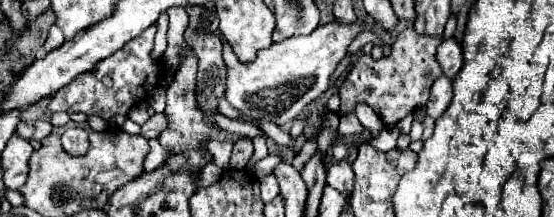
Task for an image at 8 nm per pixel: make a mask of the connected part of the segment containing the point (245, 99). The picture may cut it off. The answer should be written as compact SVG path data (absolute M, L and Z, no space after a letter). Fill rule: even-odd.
M360 19L352 23L332 21L318 25L318 29L306 37L290 37L260 50L254 63L248 66L238 61L230 49L230 43L224 43L224 61L230 69L226 79L226 99L232 107L252 119L286 125L288 121L296 119L308 103L312 103L328 89L332 73L346 57L350 43L364 31L364 27L366 23Z

